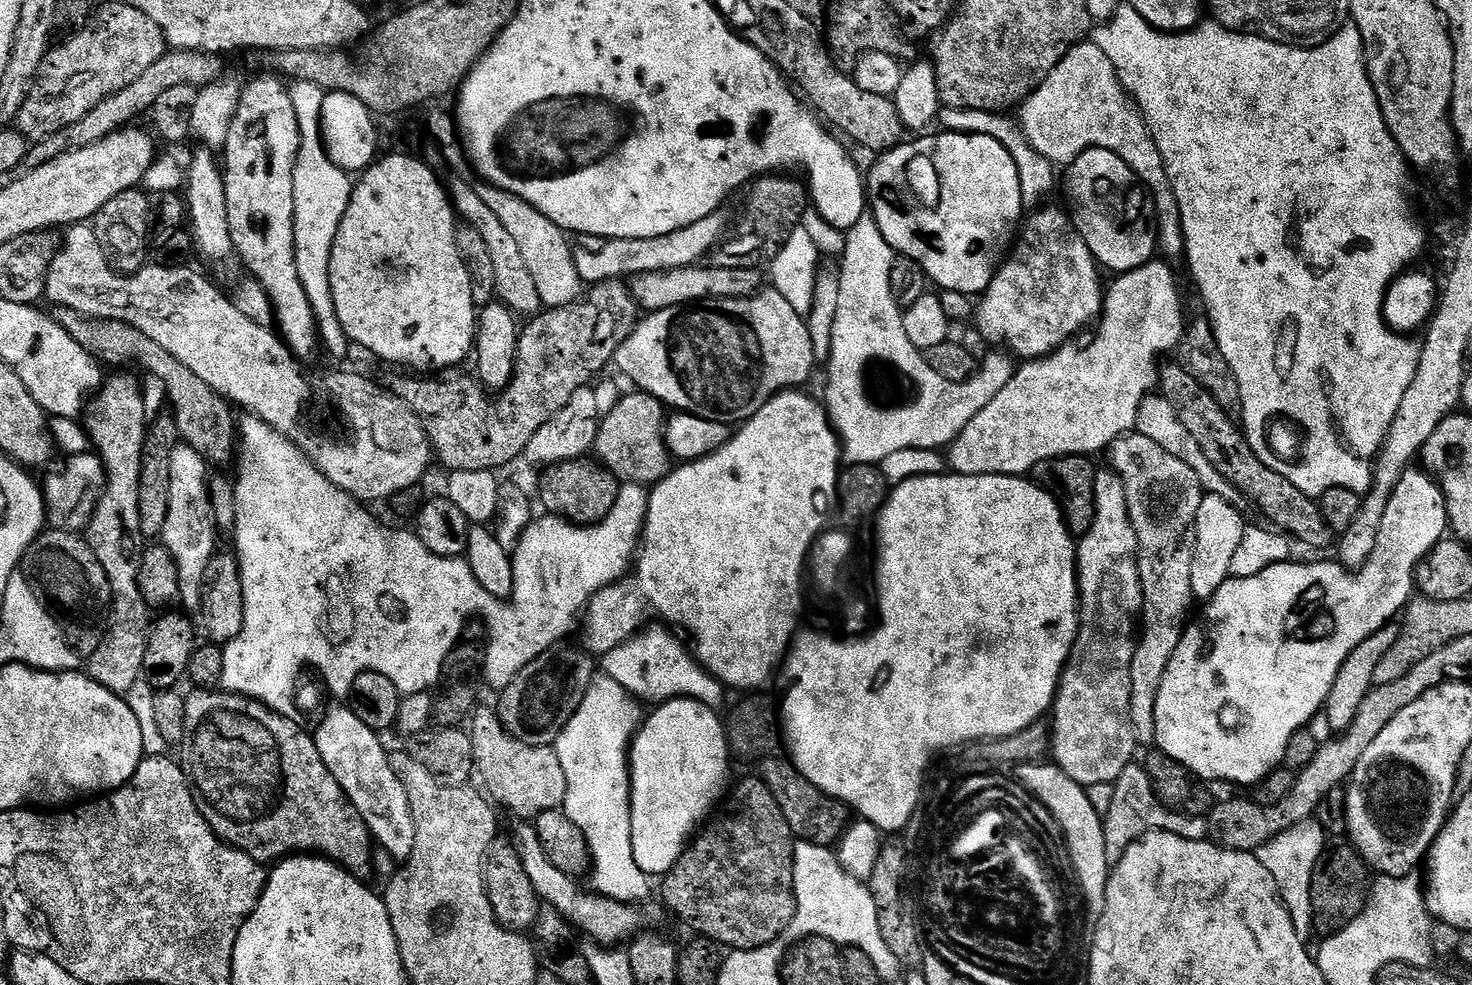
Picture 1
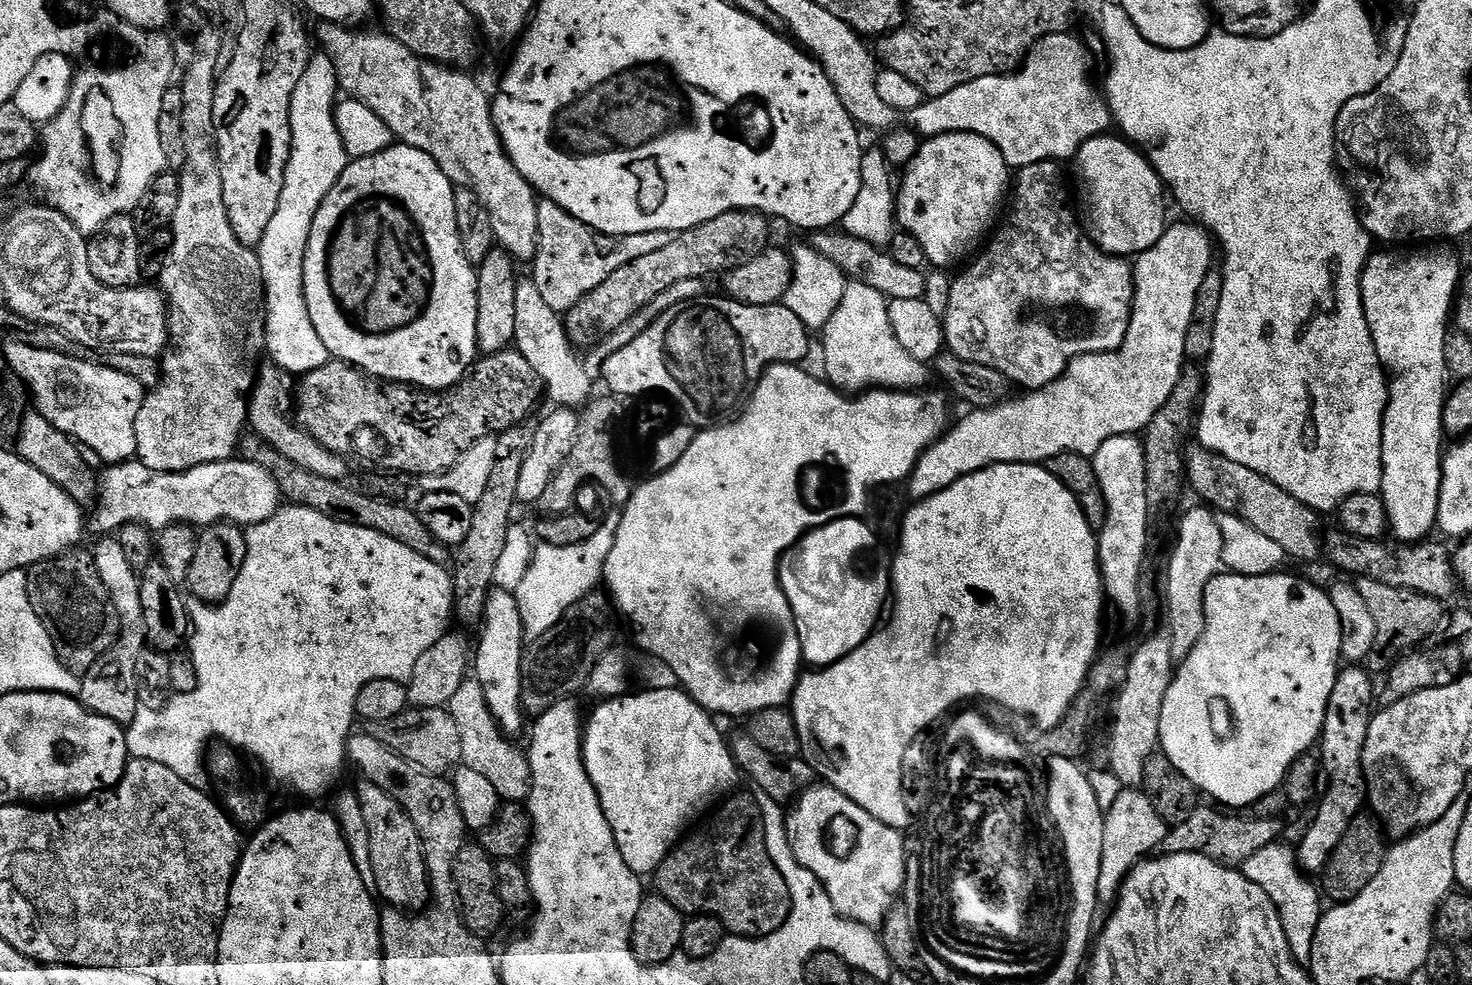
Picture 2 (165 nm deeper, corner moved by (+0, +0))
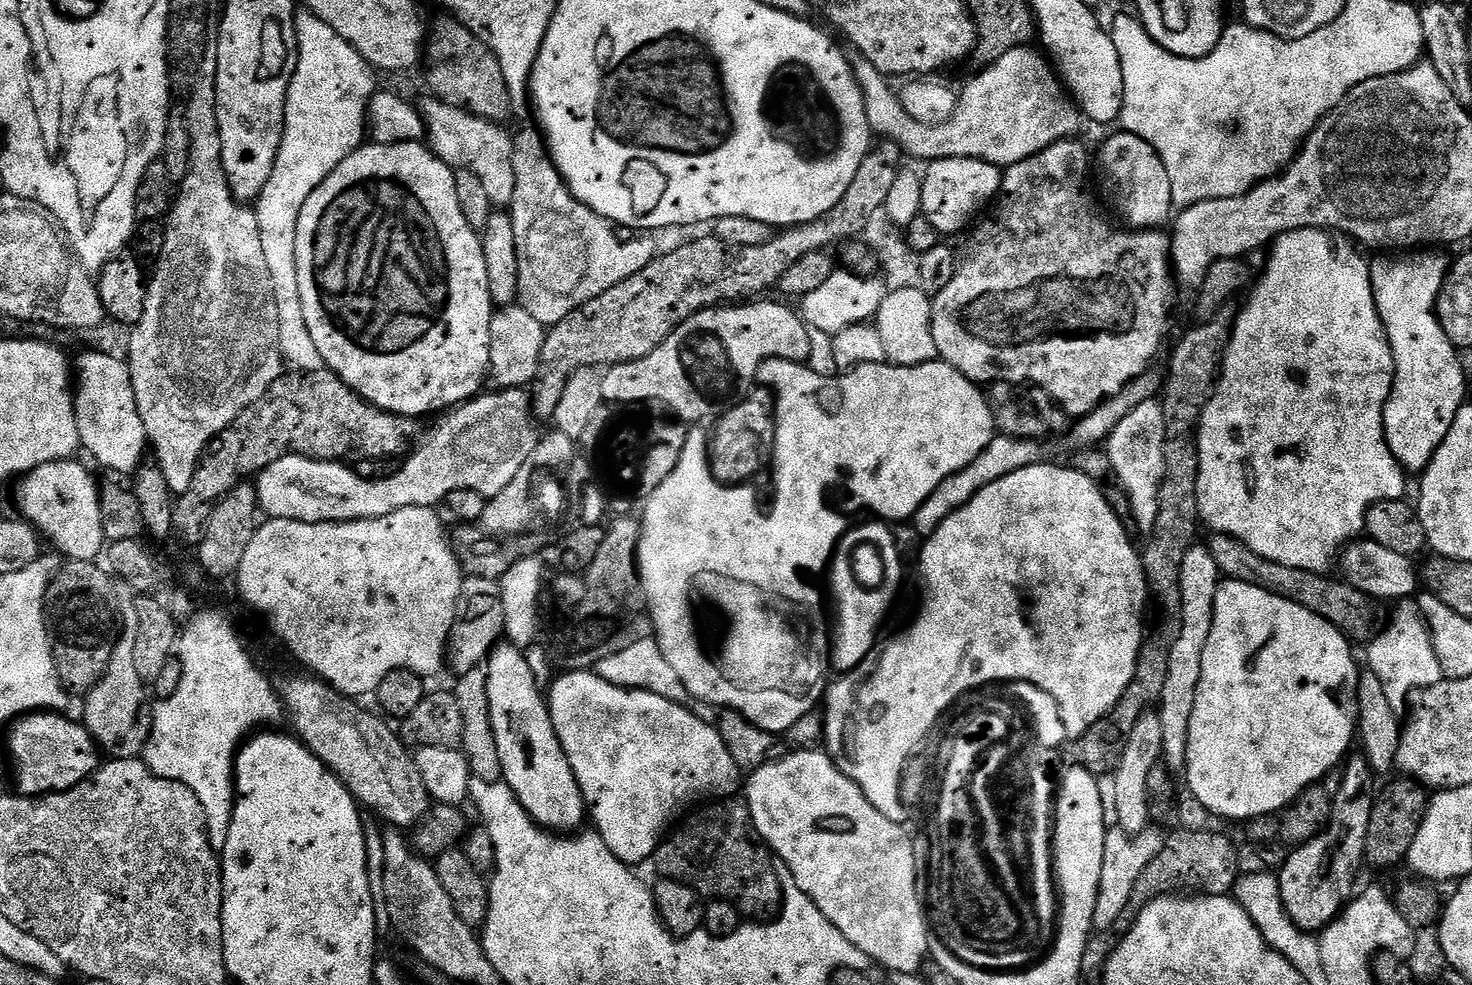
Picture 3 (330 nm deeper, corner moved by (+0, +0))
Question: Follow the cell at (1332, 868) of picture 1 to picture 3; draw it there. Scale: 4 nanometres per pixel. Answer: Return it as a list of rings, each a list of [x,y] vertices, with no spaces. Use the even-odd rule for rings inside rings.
[[[1411,778],[1399,779],[1379,789],[1370,814],[1364,858],[1376,868],[1392,868],[1395,864],[1405,863],[1410,846],[1414,846],[1414,834],[1418,834],[1424,815],[1428,813],[1430,796],[1424,785],[1417,784]]]

